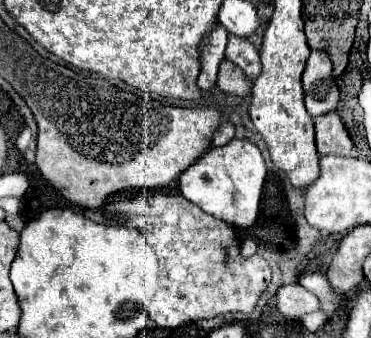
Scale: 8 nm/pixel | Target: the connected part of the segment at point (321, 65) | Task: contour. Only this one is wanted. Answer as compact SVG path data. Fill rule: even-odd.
M312 50L302 76L306 110L312 118L328 114L338 104L338 86L332 76L332 62L326 52Z

